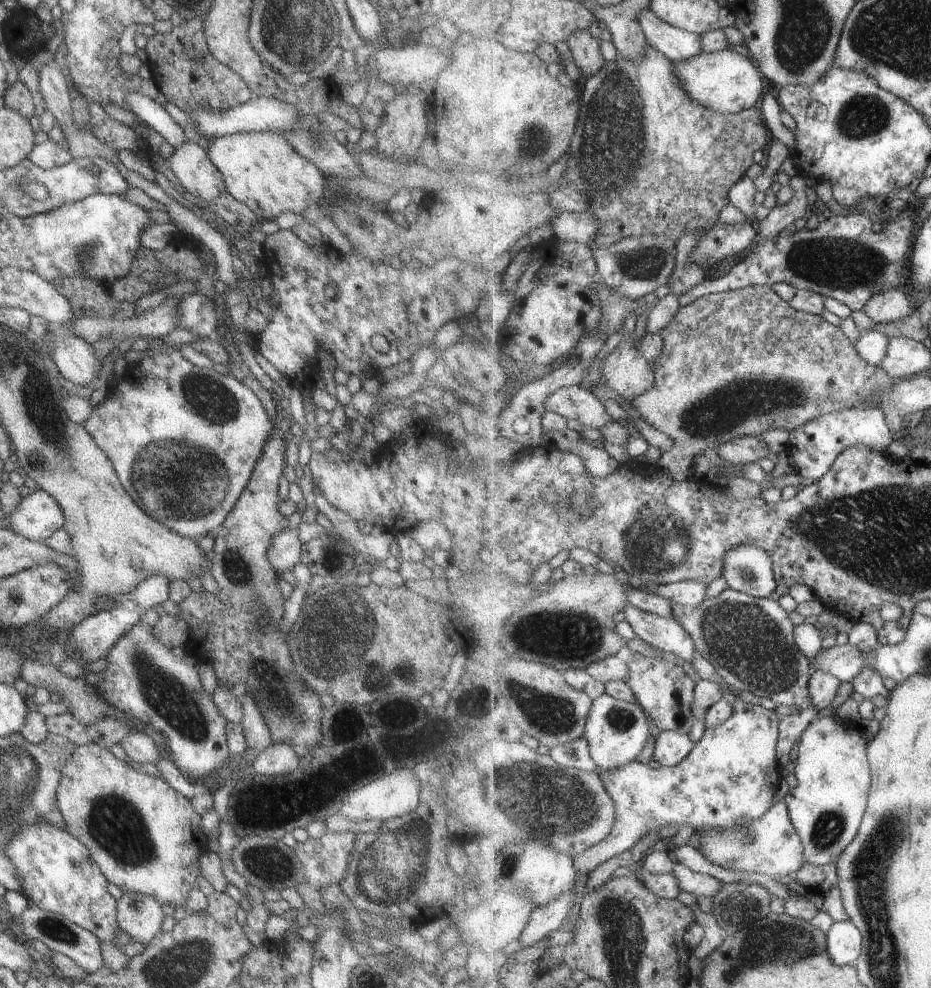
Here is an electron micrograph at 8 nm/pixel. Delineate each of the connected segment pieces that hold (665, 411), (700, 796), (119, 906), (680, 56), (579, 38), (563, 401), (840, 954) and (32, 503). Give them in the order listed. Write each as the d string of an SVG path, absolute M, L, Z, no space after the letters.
M769 285L748 286L727 293L713 293L698 298L690 305L682 306L676 312L675 318L659 334L664 338L665 346L661 356L652 362L652 367L655 369L655 384L647 392L631 400L631 404L638 410L641 418L673 440L674 451L663 454L658 459L657 466L664 470L665 476L669 476L676 481L694 479L694 458L700 453L713 452L714 447L730 443L734 438L758 437L765 432L769 432L769 430L775 430L775 428L783 428L791 432L799 429L800 426L807 425L808 422L825 413L838 413L845 409L877 407L882 391L892 386L893 378L881 366L865 362L865 359L861 358L856 346L840 325L830 324L821 315L794 309L790 301L785 302L785 300L779 298L779 294Z
M732 693L734 701L733 716L716 727L707 727L703 738L696 742L691 754L677 766L661 766L656 770L651 766L633 761L625 766L608 770L598 767L598 775L604 780L608 793L617 805L618 817L613 832L599 844L572 856L575 870L578 874L588 874L599 864L609 858L633 848L649 830L660 831L662 826L676 824L679 827L690 825L697 833L719 827L730 829L742 823L745 819L756 819L765 816L773 806L773 796L779 788L781 776L780 760L777 760L777 742L779 742L779 721L781 718L774 709L765 709L739 700Z
M123 891L116 900L116 928L130 936L132 942L147 945L159 933L164 916L156 899L141 893Z
M653 11L638 14L648 43L672 61L692 59L702 53L701 35L664 23Z
M581 30L574 33L567 45L572 52L581 74L579 84L598 74L606 66L607 59L603 55L599 41L593 36L591 30Z
M581 385L560 388L550 395L546 405L549 411L597 430L614 421L603 406L603 400Z
M851 920L833 923L826 933L828 955L837 966L855 966L861 956L864 938Z
M32 491L20 498L6 516L11 532L32 541L44 541L62 528L63 515L59 505L45 491Z

